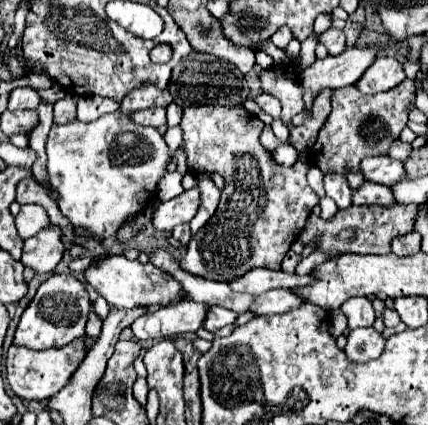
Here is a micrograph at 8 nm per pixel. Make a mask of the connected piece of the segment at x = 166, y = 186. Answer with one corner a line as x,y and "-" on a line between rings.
178,173
178,175
166,175
164,179
162,179
162,183
160,183
160,199
164,199
164,201
168,201
168,199
172,199
172,197
176,197
178,193
182,193
184,191
184,187
182,187
182,175

